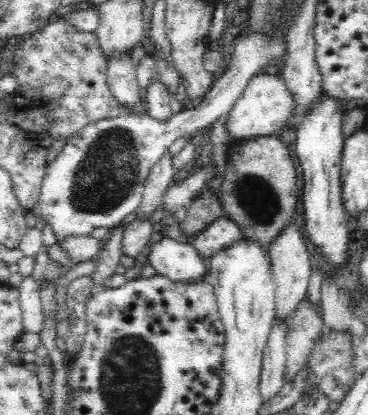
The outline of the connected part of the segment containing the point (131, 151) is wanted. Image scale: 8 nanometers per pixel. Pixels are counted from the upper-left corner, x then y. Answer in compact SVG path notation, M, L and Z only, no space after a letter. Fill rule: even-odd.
M253 32L235 40L228 51L232 60L227 70L216 75L212 88L207 95L195 105L195 108L182 110L171 114L169 119L159 121L146 112L134 113L130 116L120 114L117 117L96 121L75 131L67 140L62 151L49 164L46 165L46 174L40 189L39 204L42 215L55 235L56 241L61 243L64 239L91 236L97 227L113 228L130 214L135 212L142 204L145 181L151 168L163 157L175 141L194 136L197 131L210 126L219 118L227 115L239 99L242 91L247 87L254 75L267 72L273 61L285 63L286 38L277 34L261 34Z

